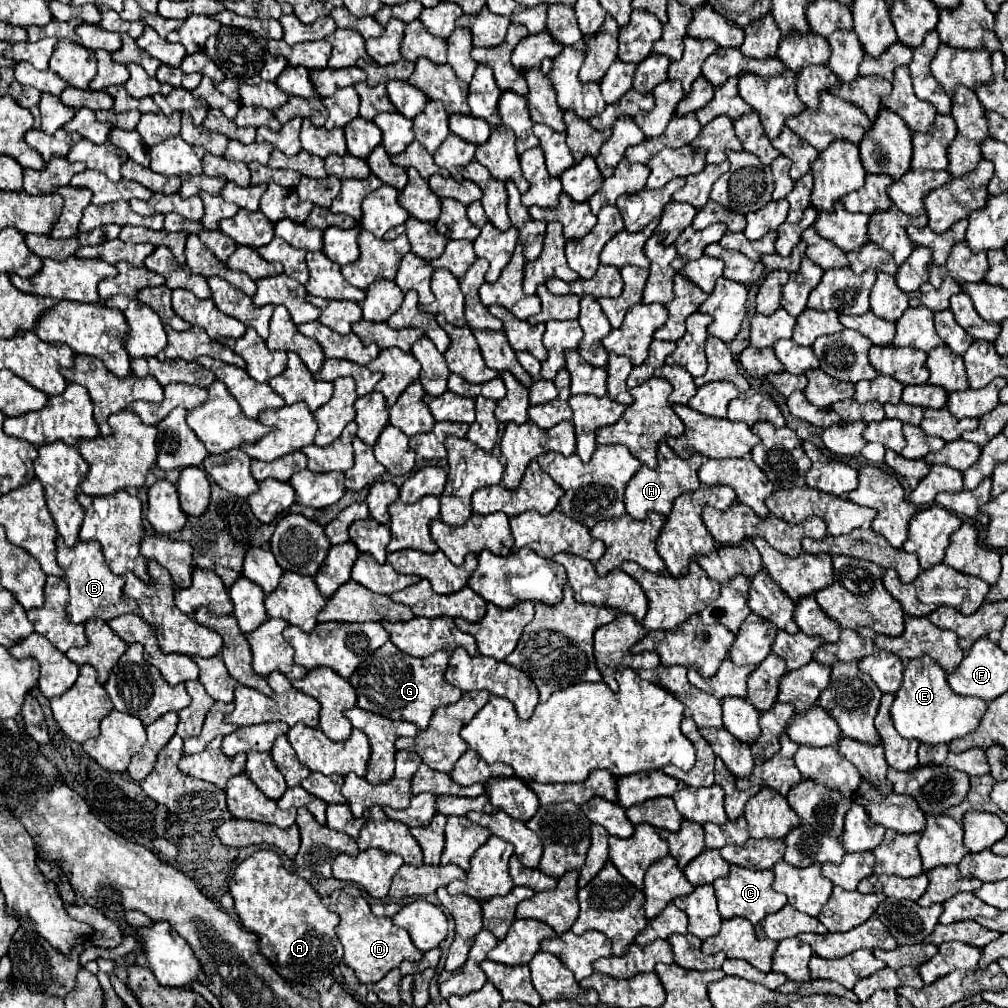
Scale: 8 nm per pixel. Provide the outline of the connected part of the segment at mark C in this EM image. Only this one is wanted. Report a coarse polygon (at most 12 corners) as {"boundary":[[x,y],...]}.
{"boundary":[[730,866],[714,880],[722,920],[758,924],[786,906],[772,870]]}

